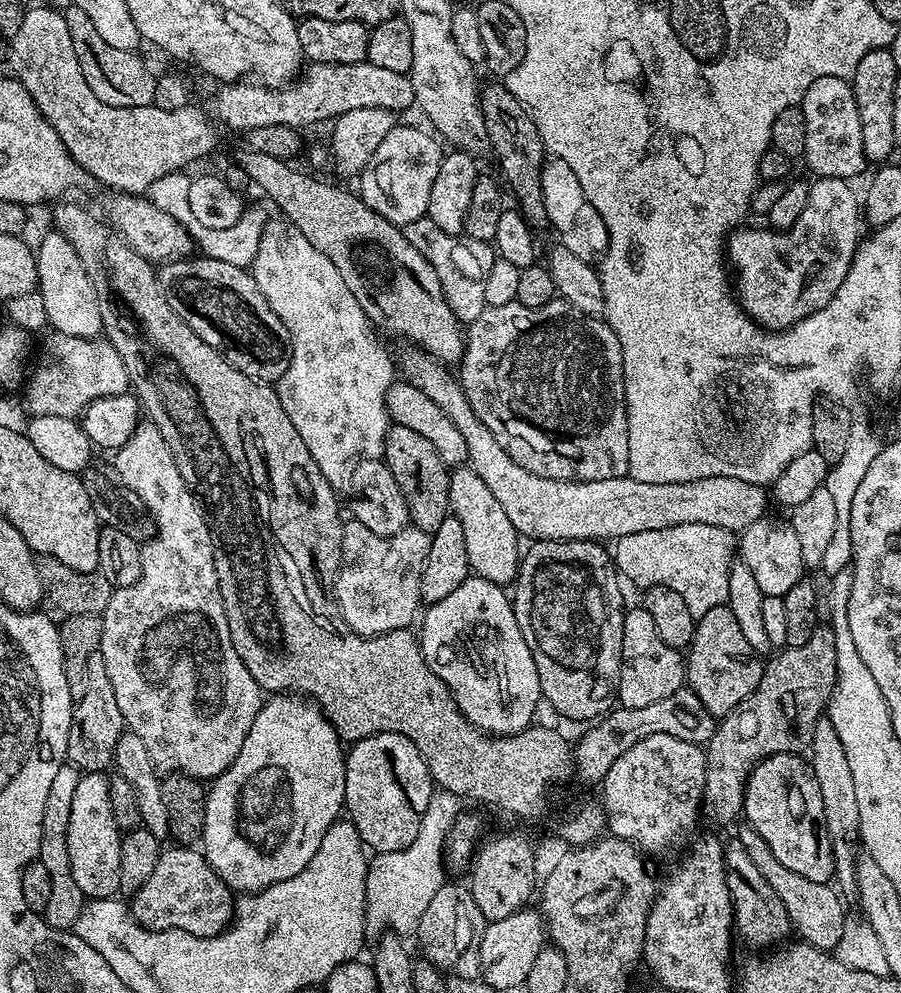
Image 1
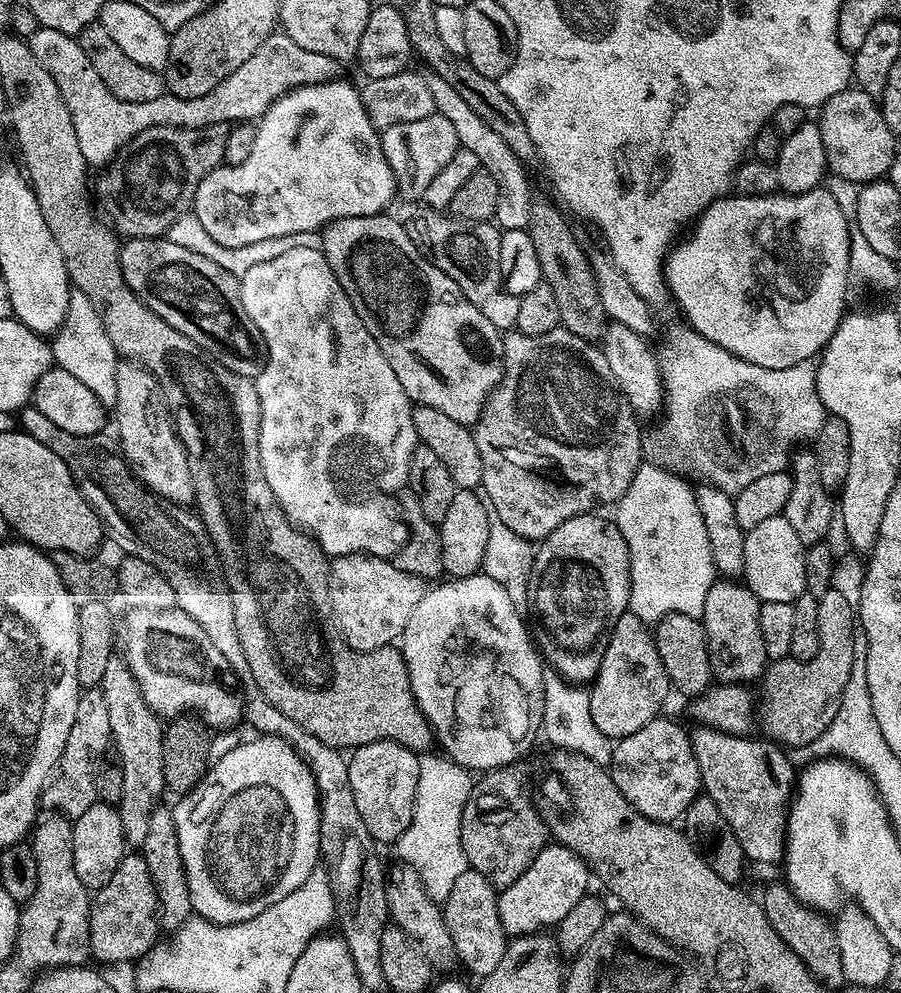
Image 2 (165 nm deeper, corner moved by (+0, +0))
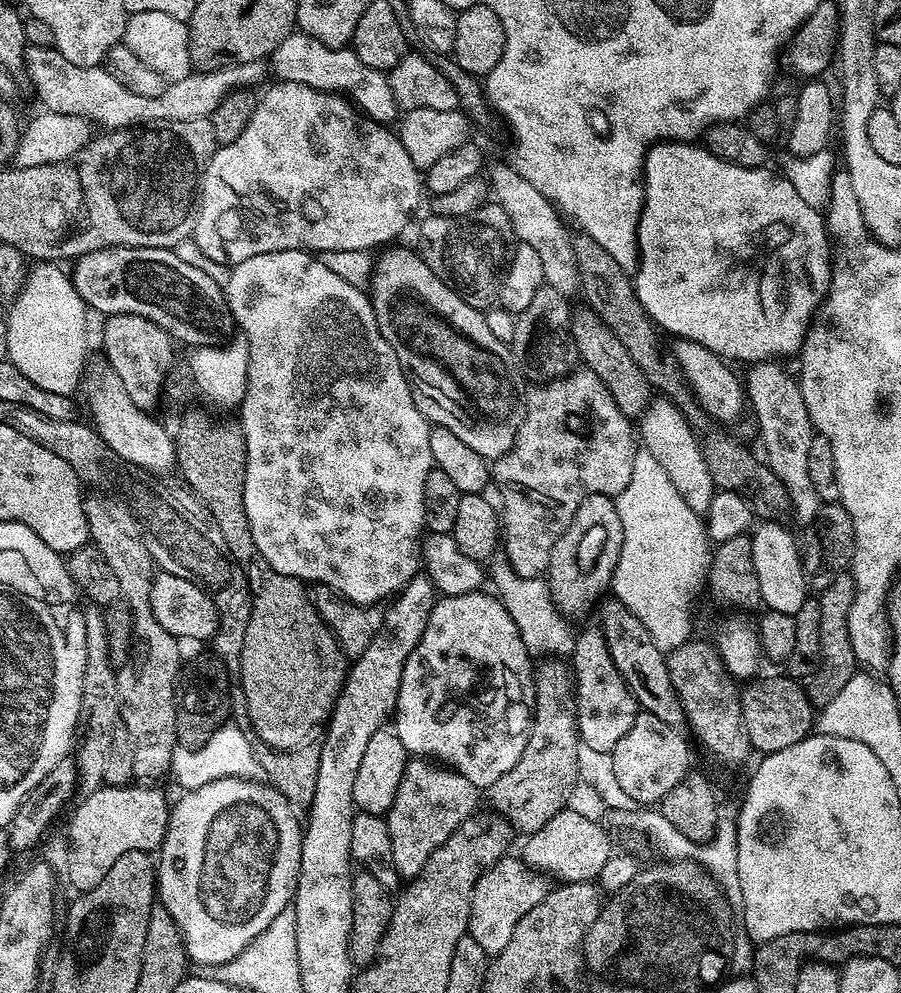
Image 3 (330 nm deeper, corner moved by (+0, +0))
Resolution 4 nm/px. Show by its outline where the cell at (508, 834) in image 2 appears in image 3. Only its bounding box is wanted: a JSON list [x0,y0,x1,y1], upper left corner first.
[486,658,580,834]

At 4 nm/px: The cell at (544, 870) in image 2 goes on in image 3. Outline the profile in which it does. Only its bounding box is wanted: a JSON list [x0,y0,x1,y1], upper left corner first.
[522,807,614,882]

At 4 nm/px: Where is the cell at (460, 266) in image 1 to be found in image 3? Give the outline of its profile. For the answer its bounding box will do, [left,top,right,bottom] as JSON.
[418,202,514,309]

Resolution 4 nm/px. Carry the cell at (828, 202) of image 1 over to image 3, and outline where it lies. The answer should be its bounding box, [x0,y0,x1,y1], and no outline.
[634,140,832,362]

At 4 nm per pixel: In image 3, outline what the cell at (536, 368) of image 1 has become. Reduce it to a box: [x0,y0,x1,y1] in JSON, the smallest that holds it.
[490,366,638,579]

